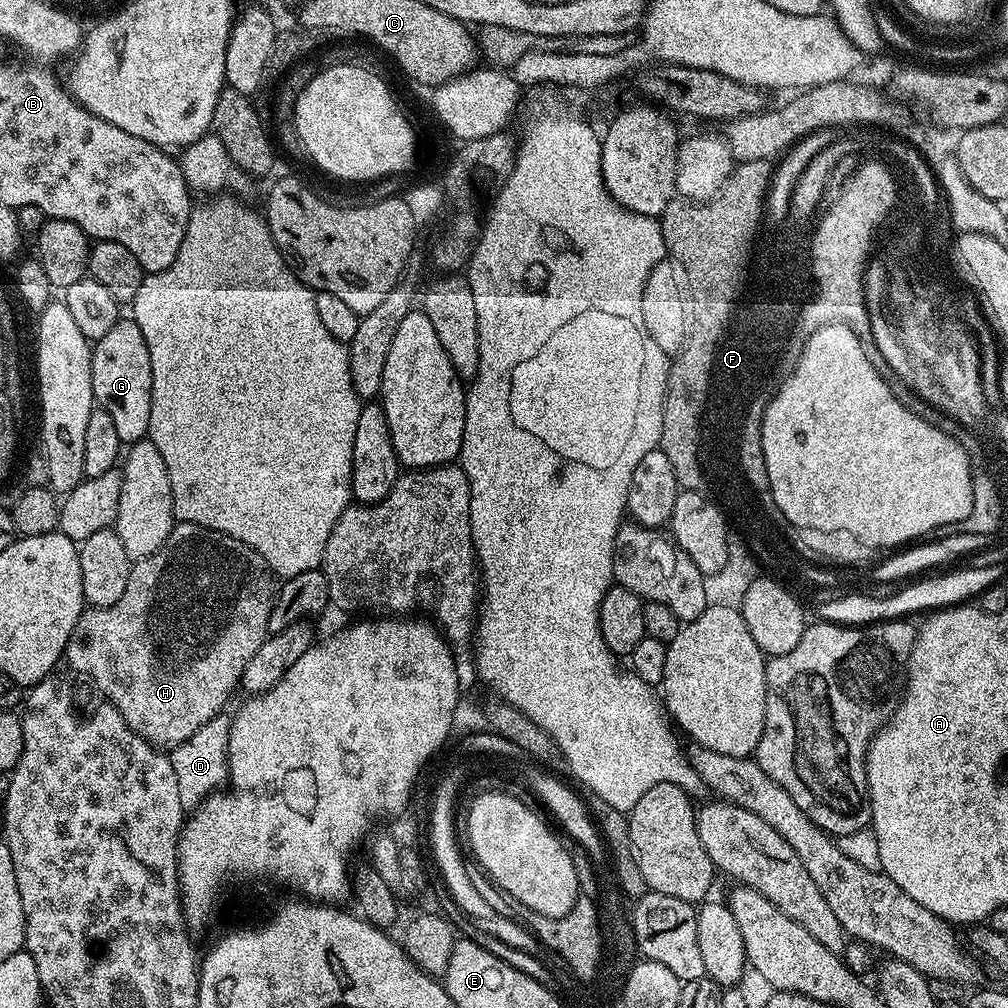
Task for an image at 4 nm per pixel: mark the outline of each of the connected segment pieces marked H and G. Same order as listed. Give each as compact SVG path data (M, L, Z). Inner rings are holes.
M183 522L173 523L172 532L166 538L166 542L162 542L162 546L158 550L154 550L154 554L150 554L150 558L142 558L141 560L135 561L130 570L130 582L126 582L126 591L123 592L122 598L118 598L118 602L114 602L114 606L109 608L94 608L91 606L85 607L84 613L78 618L78 622L74 626L72 631L72 639L68 641L68 647L66 649L66 660L69 660L76 668L81 668L88 676L93 676L96 679L96 684L98 687L104 691L103 699L109 704L113 704L118 710L118 714L122 714L122 718L126 722L126 726L130 726L130 730L134 730L136 733L143 738L148 744L152 745L153 748L157 750L171 750L179 746L180 743L186 742L192 734L197 733L202 726L206 725L206 722L210 722L214 717L221 715L225 711L224 703L228 700L228 695L232 691L238 688L243 678L243 671L246 668L246 664L250 662L250 658L254 657L257 653L258 648L262 646L263 642L270 635L268 630L268 623L270 622L270 610L274 606L276 601L276 594L278 591L278 580L274 573L268 568L268 563L263 560L263 558L256 553L250 546L246 546L242 542L238 542L234 538L230 538L226 534L221 532L215 532L209 528L203 528L197 524L185 524Z
M121 318L109 333L94 341L90 382L92 399L110 414L121 445L131 446L145 439L150 426L150 350L146 350L146 338L142 338L135 320Z

